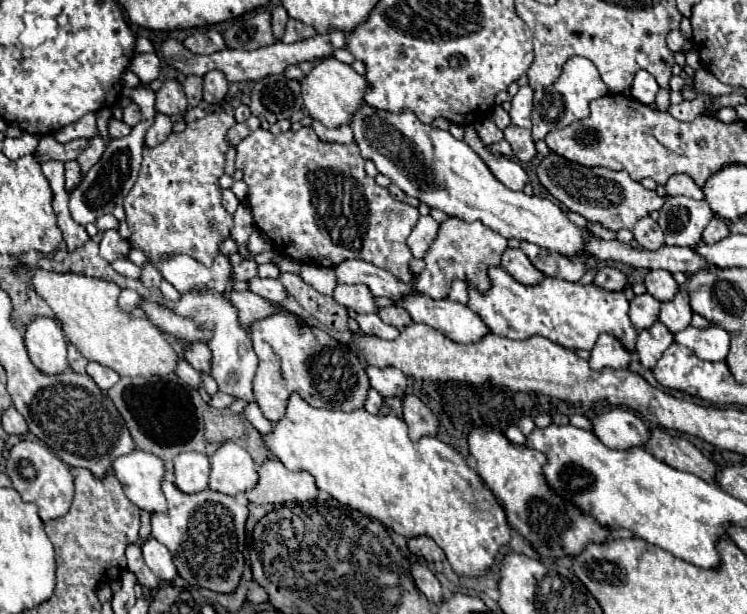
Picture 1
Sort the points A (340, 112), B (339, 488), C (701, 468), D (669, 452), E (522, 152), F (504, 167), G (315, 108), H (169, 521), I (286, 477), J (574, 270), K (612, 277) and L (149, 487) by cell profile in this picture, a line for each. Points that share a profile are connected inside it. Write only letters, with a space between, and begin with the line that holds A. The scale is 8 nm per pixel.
A G
B
C D
E
F
H
I
J
K
L

